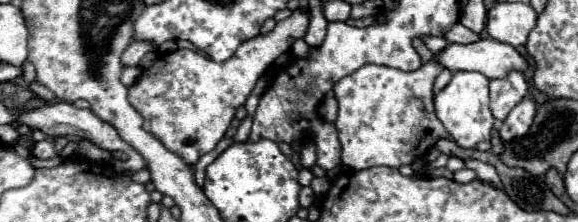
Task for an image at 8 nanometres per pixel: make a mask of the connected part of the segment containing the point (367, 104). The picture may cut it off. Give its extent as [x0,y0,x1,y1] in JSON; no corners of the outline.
[333,61,449,171]

